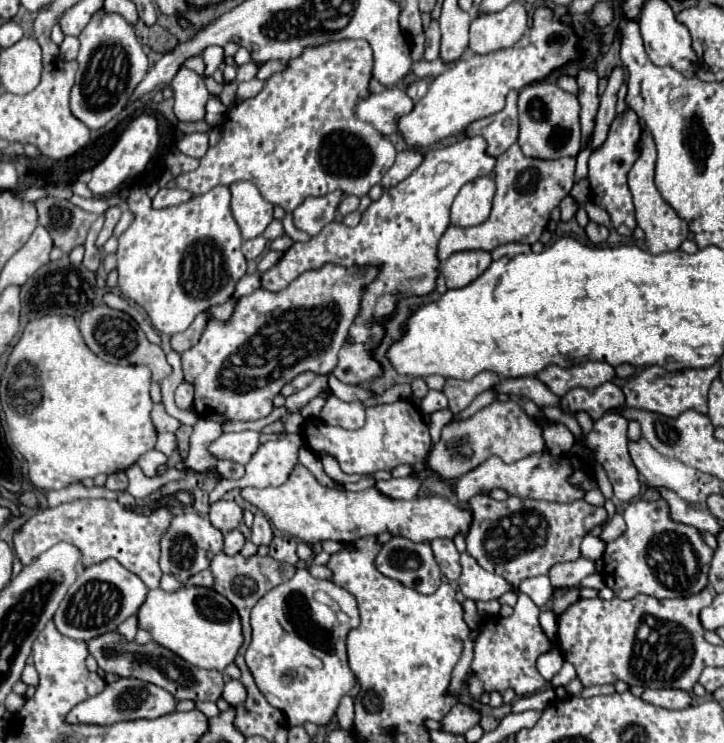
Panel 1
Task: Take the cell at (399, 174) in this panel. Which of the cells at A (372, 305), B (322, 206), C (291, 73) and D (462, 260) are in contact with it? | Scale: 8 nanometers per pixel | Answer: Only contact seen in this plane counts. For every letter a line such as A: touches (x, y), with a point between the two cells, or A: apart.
A: touches (408, 175)
B: apart
C: touches (386, 171)
D: apart

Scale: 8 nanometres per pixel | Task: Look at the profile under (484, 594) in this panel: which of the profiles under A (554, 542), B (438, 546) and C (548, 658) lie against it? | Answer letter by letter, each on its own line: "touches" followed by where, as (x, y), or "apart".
A: touches (488, 571)
B: touches (460, 566)
C: apart

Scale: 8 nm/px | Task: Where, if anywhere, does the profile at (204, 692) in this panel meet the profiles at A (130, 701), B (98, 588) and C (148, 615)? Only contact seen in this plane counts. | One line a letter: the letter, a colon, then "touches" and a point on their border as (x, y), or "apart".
A: touches (152, 684)
B: touches (101, 634)
C: touches (184, 658)

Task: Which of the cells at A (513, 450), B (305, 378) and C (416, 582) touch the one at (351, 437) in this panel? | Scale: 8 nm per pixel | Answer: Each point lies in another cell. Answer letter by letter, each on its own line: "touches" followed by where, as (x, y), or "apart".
A: touches (427, 455)
B: apart
C: apart

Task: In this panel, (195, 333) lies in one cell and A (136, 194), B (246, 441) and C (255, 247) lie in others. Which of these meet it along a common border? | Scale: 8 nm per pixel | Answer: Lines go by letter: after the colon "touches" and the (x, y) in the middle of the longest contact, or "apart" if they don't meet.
A: touches (190, 324)
B: apart
C: apart

